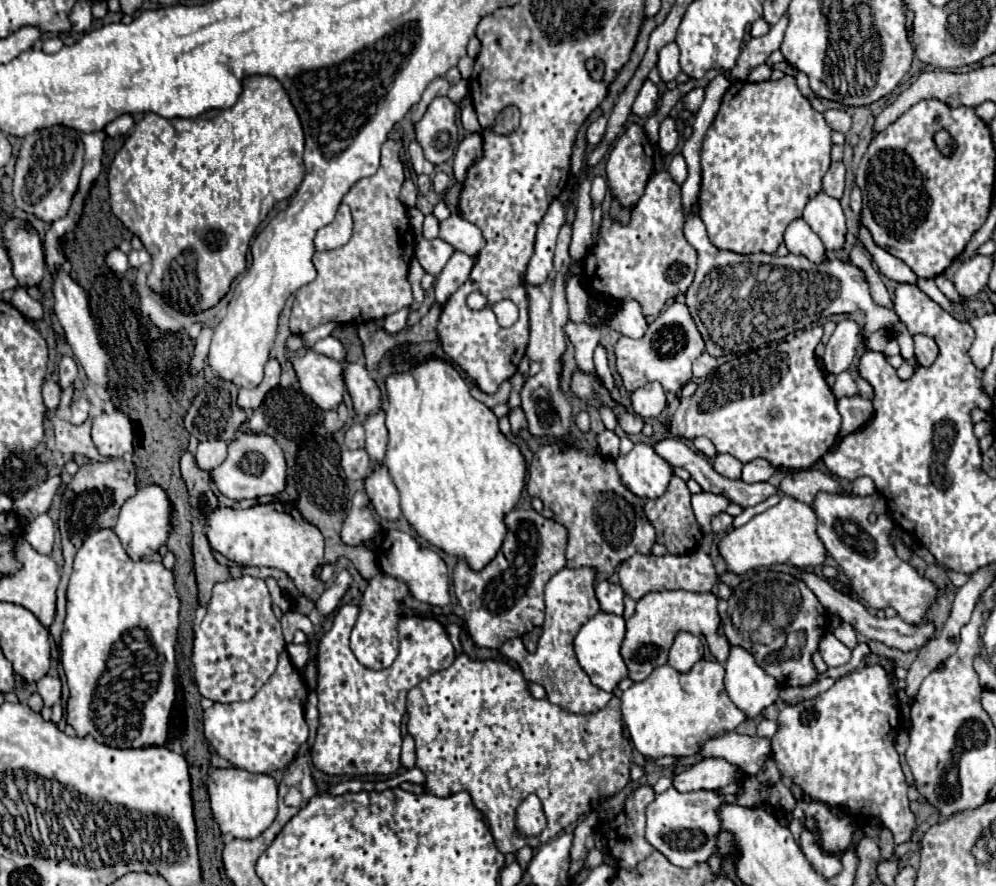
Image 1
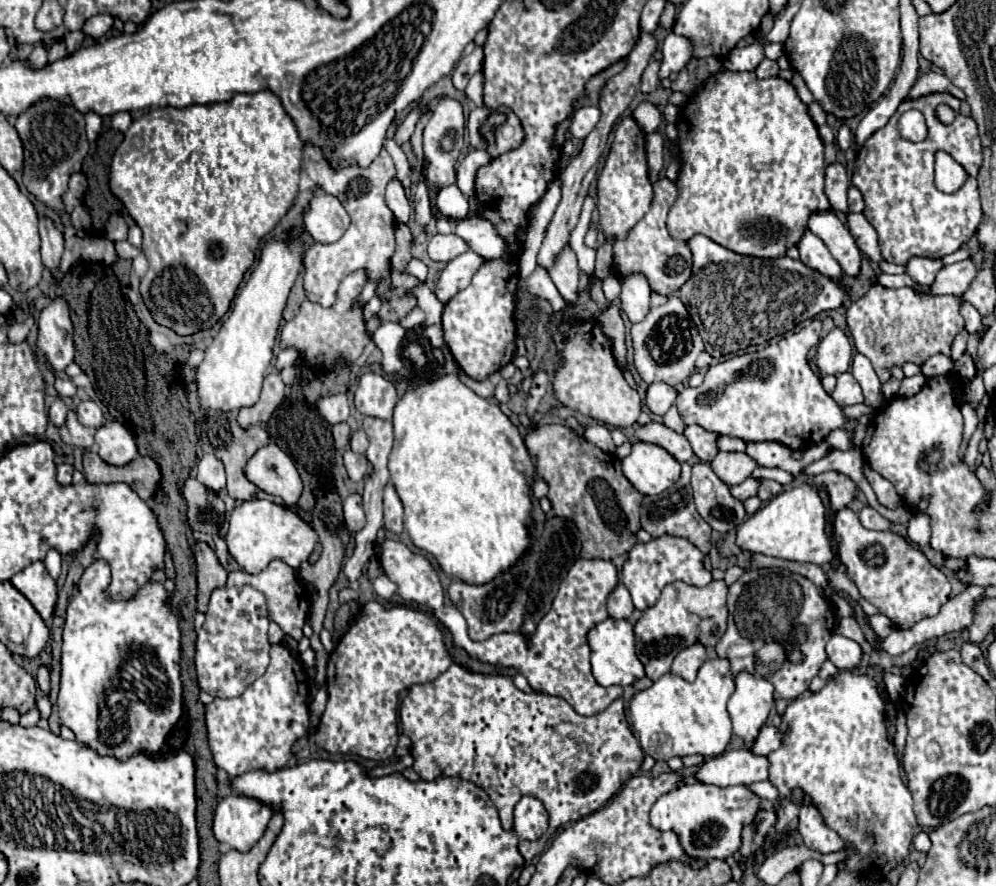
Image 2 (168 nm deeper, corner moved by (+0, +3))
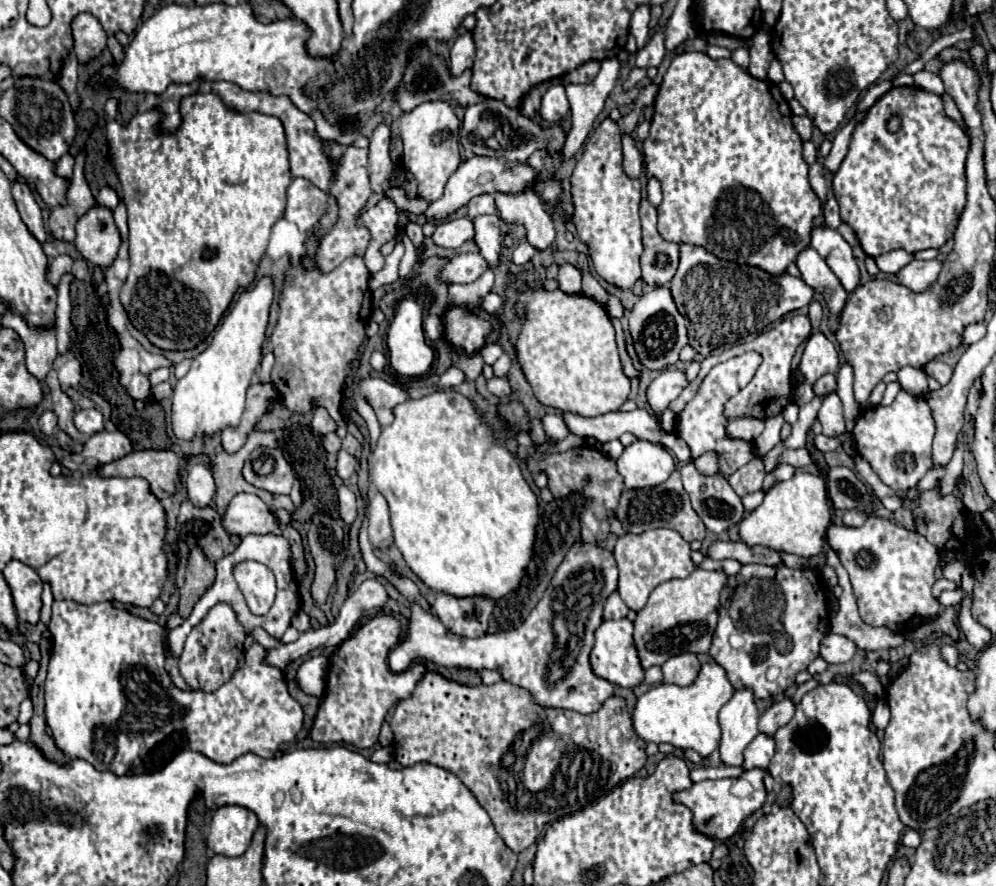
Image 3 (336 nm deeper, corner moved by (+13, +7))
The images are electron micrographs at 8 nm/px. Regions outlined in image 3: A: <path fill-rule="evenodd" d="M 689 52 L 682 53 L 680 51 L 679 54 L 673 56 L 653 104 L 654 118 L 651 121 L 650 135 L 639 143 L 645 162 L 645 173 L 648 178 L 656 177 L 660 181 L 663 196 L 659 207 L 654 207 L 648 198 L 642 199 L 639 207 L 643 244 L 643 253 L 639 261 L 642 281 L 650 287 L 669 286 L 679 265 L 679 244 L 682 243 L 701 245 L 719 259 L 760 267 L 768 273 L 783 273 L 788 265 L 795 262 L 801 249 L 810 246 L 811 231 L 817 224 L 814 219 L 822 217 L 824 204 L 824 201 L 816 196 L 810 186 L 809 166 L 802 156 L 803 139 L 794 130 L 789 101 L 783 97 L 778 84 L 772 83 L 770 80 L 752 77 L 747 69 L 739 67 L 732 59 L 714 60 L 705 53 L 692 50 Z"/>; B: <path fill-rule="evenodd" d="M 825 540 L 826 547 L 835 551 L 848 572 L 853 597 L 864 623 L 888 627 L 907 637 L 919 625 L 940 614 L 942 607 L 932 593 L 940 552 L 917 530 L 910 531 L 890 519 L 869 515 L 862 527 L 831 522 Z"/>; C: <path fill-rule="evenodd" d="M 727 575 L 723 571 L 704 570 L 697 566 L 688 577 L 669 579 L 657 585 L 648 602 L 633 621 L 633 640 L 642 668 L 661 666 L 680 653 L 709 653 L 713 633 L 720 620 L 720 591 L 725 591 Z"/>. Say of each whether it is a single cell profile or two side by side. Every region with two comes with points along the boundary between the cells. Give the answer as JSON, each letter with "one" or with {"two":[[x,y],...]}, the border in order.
{"A":{"two":[[657,207],[657,232],[666,240],[678,244]]},"B":"one","C":"one"}

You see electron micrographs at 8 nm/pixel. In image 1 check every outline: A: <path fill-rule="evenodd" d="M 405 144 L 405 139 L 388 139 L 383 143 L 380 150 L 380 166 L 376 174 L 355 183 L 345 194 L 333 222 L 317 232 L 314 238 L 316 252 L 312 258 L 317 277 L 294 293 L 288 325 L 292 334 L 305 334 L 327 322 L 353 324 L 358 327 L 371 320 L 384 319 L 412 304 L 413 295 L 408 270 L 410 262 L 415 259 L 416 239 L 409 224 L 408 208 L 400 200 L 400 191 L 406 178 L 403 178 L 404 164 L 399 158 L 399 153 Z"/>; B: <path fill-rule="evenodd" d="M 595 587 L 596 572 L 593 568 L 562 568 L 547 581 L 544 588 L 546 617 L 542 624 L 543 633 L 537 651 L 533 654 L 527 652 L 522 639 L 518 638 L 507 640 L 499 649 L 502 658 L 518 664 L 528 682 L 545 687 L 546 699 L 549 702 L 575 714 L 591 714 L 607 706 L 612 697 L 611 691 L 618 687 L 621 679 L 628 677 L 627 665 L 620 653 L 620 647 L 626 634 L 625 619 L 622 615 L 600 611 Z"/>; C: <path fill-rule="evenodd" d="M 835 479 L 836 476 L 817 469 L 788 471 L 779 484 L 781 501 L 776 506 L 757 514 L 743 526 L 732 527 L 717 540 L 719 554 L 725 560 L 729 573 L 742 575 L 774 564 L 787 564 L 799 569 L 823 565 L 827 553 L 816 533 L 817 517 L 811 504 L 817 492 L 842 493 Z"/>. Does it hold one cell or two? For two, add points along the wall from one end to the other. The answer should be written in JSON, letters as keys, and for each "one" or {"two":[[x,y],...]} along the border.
{"A":{"two":[[342,203],[348,207],[353,221],[350,237],[344,244],[334,249],[316,251]]},"B":{"two":[[600,611],[595,613],[576,632],[572,645],[582,671],[592,683],[610,693]]},"C":{"two":[[781,496],[783,494],[788,495],[810,505]]}}

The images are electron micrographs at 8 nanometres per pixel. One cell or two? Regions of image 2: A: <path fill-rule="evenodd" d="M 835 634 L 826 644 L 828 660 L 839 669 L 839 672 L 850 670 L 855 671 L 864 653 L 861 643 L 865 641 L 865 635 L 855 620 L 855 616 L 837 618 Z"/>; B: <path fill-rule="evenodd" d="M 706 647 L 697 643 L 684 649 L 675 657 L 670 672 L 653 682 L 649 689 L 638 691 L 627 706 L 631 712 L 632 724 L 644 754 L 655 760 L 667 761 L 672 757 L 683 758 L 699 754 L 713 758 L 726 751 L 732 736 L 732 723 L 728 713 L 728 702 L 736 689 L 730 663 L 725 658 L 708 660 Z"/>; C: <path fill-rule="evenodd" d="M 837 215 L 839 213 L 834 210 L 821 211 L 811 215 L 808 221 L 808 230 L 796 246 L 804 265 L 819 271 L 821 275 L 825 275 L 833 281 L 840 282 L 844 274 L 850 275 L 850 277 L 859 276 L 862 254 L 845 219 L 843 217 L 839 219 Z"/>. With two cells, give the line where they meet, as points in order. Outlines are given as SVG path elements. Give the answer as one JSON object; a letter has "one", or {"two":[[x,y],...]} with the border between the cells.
{"A":{"two":[[835,634],[842,634],[860,644]]},"B":{"two":[[708,660],[697,670],[696,676],[691,681],[670,672]]},"C":{"two":[[808,230],[826,246],[844,273]]}}

